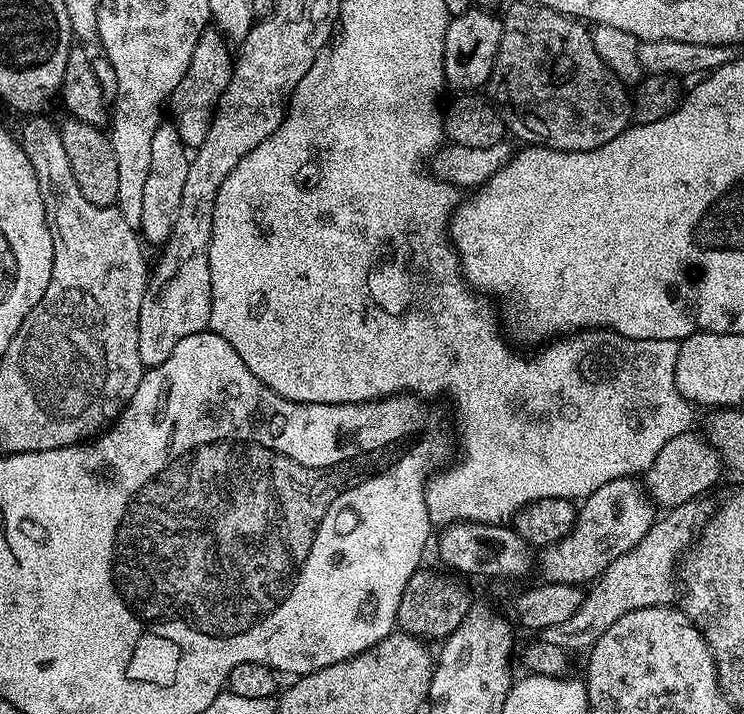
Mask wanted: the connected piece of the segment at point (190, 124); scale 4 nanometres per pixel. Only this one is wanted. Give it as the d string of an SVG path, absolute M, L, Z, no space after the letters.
M209 26L198 38L198 46L194 46L194 55L190 57L190 70L174 86L170 101L170 122L178 130L178 138L189 150L195 150L206 142L206 130L210 130L212 109L219 102L220 96L232 77L234 67L233 53L228 53L229 41Z

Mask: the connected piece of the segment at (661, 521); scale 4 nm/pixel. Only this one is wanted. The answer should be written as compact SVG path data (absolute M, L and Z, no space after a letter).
M703 499L691 500L677 508L667 509L650 526L646 538L642 538L634 550L622 554L622 558L614 558L604 573L591 581L582 606L578 606L578 611L571 618L566 618L566 622L553 628L543 629L543 639L565 650L588 650L599 636L606 634L606 630L618 622L618 618L622 618L622 614L630 614L630 610L640 610L646 606L671 605L675 601L672 599L678 596L678 561L692 547L698 530L703 529L710 519L710 508L704 503Z

